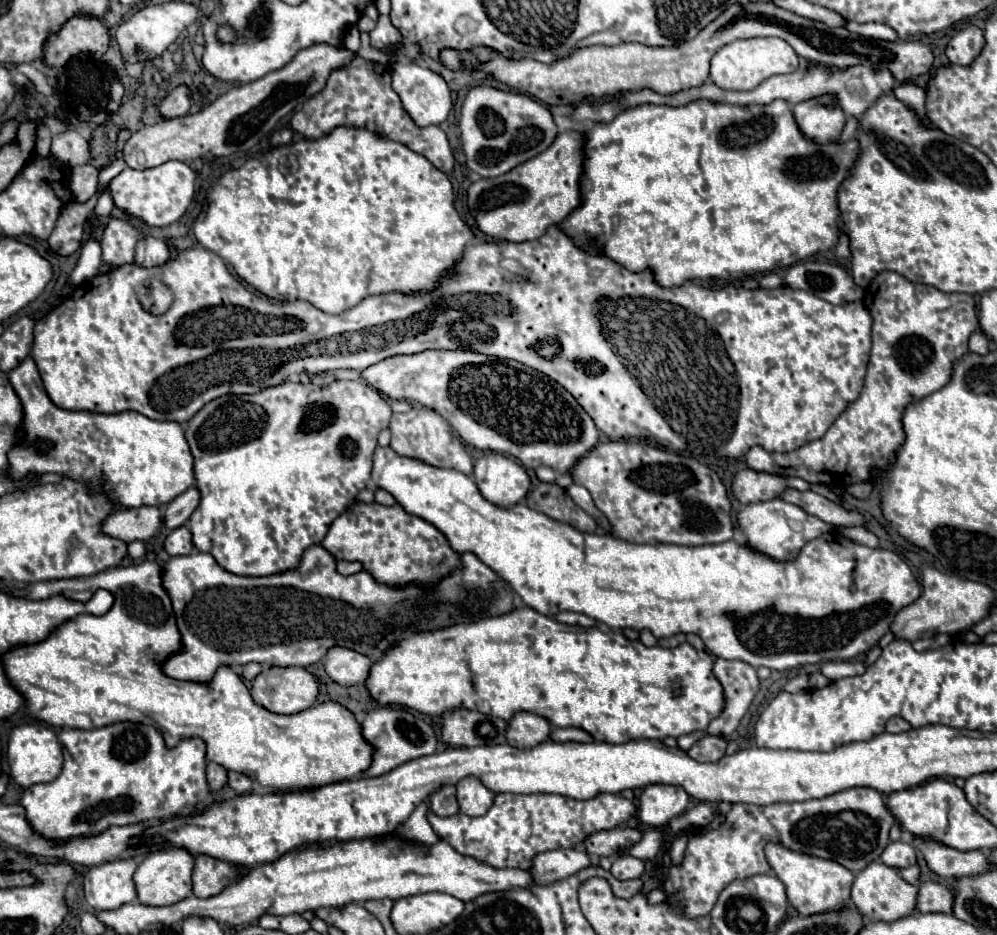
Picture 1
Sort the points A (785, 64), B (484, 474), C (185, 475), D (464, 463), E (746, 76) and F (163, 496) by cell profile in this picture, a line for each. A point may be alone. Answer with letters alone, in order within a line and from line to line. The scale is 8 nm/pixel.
A E
B
C F
D

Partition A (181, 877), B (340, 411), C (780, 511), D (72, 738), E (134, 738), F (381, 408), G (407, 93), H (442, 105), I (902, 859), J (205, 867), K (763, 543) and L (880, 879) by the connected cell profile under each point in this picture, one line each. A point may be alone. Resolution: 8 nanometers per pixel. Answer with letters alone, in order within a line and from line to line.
A
B F
C K
D E
G H
I
J
L

